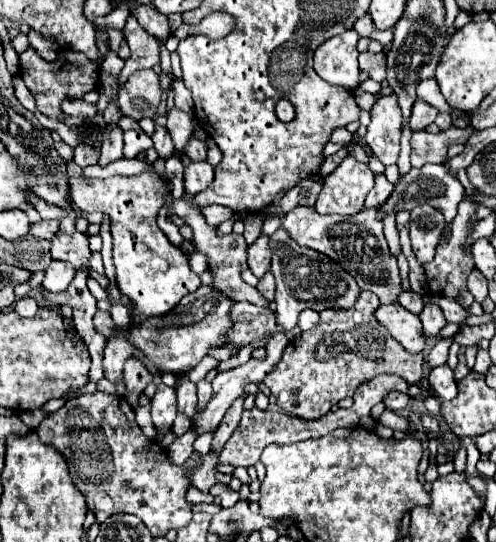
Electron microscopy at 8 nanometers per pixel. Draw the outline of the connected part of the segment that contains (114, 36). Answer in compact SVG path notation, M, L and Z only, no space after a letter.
M104 26L104 27L95 27L95 30L105 30L109 34L109 40L110 40L110 48L118 53L120 49L120 45L123 41L123 34L121 31L114 29L109 26Z

